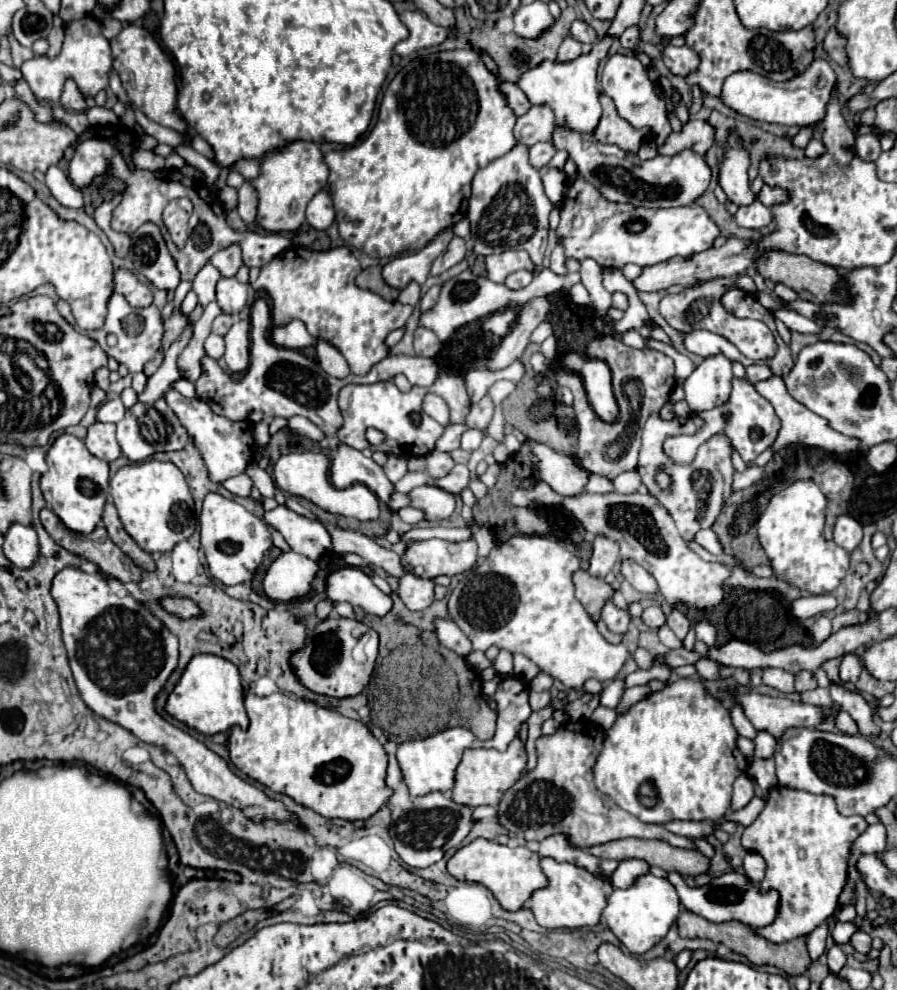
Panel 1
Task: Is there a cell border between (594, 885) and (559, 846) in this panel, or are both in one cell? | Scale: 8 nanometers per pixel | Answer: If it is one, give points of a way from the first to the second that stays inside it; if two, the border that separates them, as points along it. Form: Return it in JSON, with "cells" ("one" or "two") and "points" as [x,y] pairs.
{"cells":"two","points":[[540,857],[551,857],[561,862],[571,862],[571,864],[576,864],[593,874],[601,874]]}

